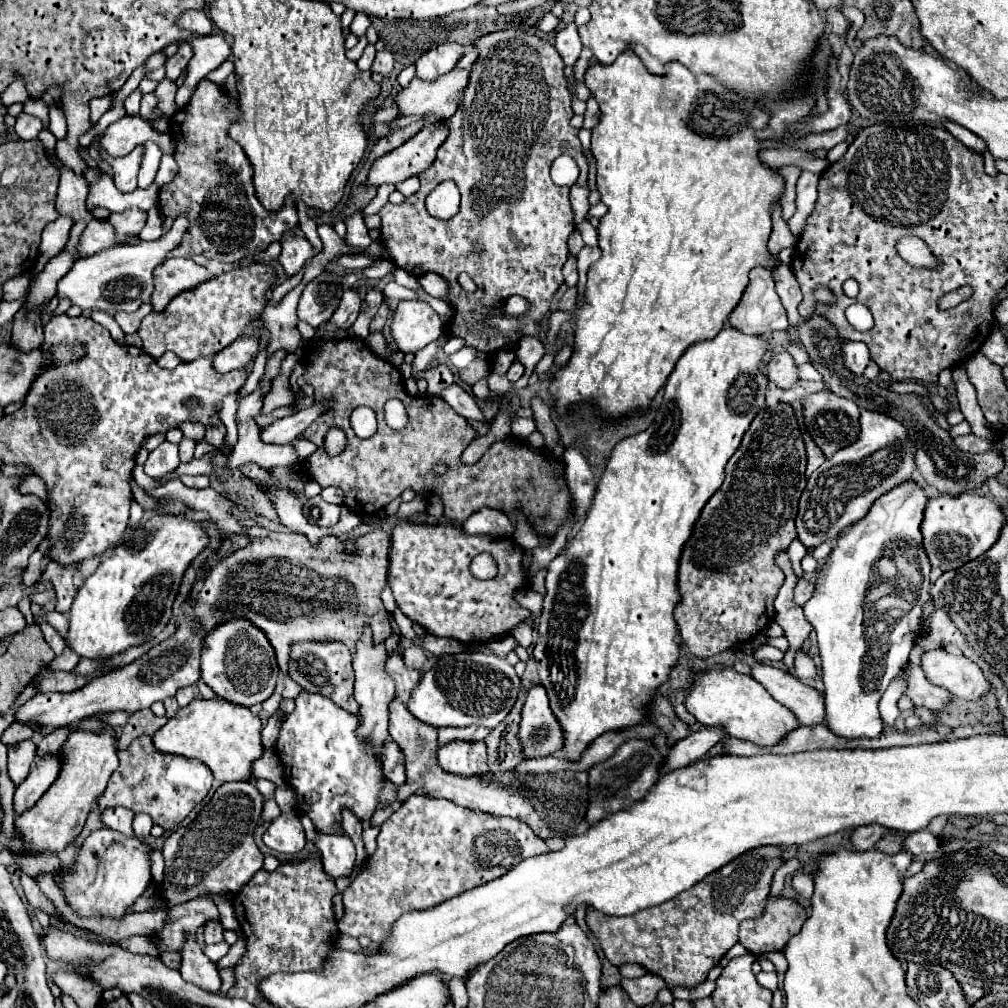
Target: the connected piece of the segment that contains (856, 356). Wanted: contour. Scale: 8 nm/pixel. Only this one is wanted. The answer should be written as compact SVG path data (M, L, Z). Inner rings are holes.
M843 342L841 344L841 356L843 364L851 374L863 374L865 366L869 364L869 352L863 342Z

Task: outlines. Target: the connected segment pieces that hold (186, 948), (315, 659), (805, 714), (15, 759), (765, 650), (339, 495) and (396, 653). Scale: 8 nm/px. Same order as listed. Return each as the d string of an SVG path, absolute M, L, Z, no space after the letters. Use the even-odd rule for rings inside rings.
M189 934L185 938L185 944L181 948L181 968L179 968L183 980L207 988L209 992L219 992L221 978L219 968L203 954L199 944L195 942L195 934Z
M337 640L329 642L295 642L291 644L291 654L289 654L289 674L291 678L299 684L303 690L315 690L317 694L333 700L339 708L357 714L359 704L353 698L353 672L351 672L351 650ZM327 680L323 684L315 684Z
M753 664L753 678L765 686L765 690L783 706L787 706L803 726L815 726L825 722L823 694L815 688L805 686L797 678L789 676L779 668L767 664Z
M23 740L15 746L9 746L9 764L7 764L9 778L15 784L21 784L27 778L35 758L37 758L37 744L33 740Z
M767 644L767 646L761 646L761 648L755 652L755 658L757 658L757 660L783 660L783 652Z
M327 487L323 488L323 490L320 493L321 498L325 500L326 502L342 505L344 500L343 492L338 487Z
M397 646L391 654L391 658L387 660L387 672L389 676L395 680L395 688L397 688L397 696L405 698L411 694L411 690L419 684L421 680L421 672L419 670L409 670L403 664L403 656L401 656L401 648Z

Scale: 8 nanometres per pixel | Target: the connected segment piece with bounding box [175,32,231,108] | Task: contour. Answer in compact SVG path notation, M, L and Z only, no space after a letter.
M221 32L207 34L201 38L195 38L195 40L187 40L187 42L193 44L193 58L187 66L187 78L175 96L177 108L183 108L183 104L187 104L187 100L195 92L199 80L203 80L209 72L219 68L231 56L229 42Z

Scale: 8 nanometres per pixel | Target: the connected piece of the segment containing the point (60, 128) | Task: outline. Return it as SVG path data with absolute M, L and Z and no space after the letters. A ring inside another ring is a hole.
M57 104L51 106L49 118L51 118L51 122L49 122L51 134L53 134L57 140L63 140L63 136L67 136L67 128L65 128L65 116L63 116L63 110L61 110Z

